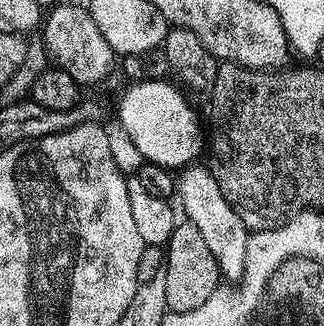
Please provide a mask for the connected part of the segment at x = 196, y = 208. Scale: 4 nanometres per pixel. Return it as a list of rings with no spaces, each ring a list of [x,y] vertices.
[[[190,165],[180,168],[175,179],[175,195],[181,198],[181,207],[185,210],[184,218],[199,229],[203,242],[211,248],[211,257],[215,261],[222,276],[226,280],[235,279],[241,281],[245,273],[245,262],[247,261],[247,241],[250,230],[243,225],[239,213],[231,209],[227,197],[223,197],[223,189],[219,189],[219,181],[209,171],[208,166]]]

